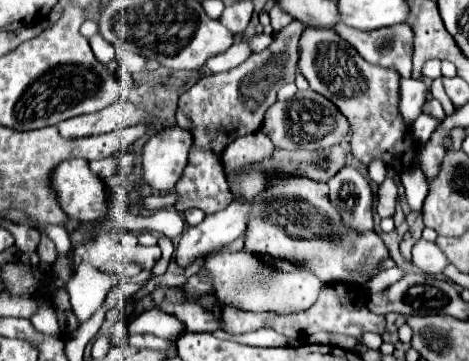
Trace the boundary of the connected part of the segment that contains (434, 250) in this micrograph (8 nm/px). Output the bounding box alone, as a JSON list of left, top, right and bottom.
[413,240,449,274]

